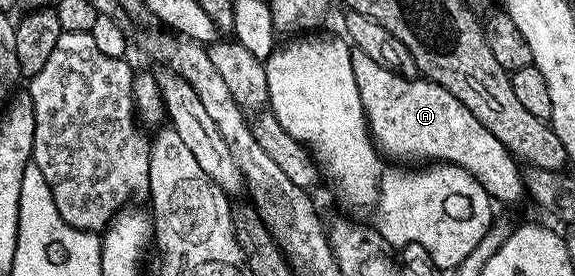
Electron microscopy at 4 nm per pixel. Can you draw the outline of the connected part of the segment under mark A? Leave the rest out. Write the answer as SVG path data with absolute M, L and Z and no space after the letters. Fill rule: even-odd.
M351 47L350 57L370 137L383 157L394 162L422 160L418 162L460 166L460 170L468 170L468 174L484 186L491 201L499 205L514 204L524 196L524 176L515 156L503 146L500 138L472 118L472 110L468 110L460 98L452 98L452 94L434 80L401 76L388 70L359 48Z

